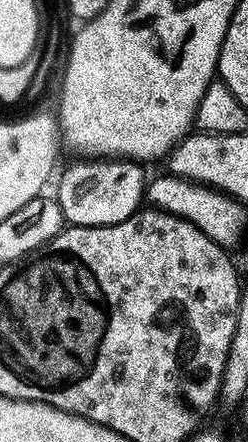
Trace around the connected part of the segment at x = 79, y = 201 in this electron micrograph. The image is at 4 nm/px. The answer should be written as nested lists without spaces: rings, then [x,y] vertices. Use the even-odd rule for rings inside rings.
[[[129,159],[78,160],[62,174],[56,197],[63,219],[82,227],[118,224],[137,211],[143,203],[146,189],[145,170]]]

